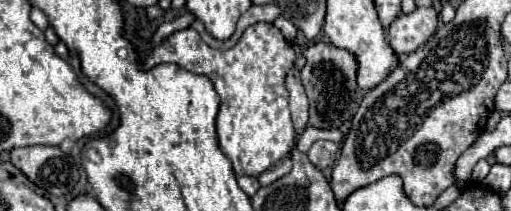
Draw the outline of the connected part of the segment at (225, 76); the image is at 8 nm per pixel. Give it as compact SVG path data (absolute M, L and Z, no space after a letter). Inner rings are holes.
M257 22L243 32L233 48L215 50L207 46L201 36L189 26L167 36L145 58L143 66L153 68L161 62L179 64L185 70L193 70L211 78L221 98L217 142L223 154L231 160L237 176L259 176L291 152L291 146L295 142L295 128L289 112L285 74L293 68L295 50L283 38L279 28L267 22Z

